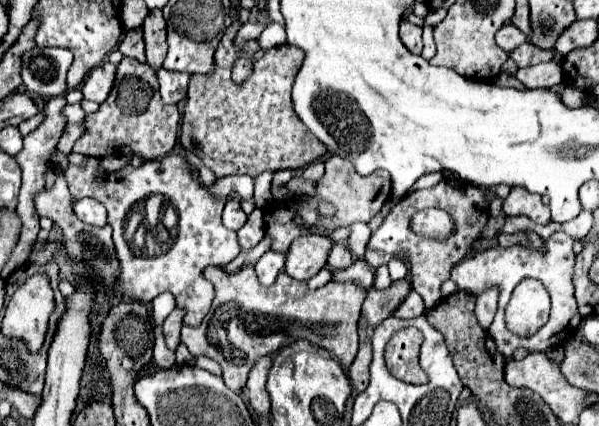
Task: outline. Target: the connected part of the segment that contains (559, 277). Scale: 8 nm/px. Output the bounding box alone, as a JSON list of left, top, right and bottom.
[451,231,579,357]

